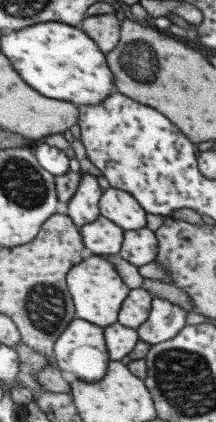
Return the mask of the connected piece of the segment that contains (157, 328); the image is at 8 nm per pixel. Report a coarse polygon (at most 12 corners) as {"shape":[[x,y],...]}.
{"shape":[[151,296],[149,316],[135,329],[150,345],[185,326],[184,309]]}

